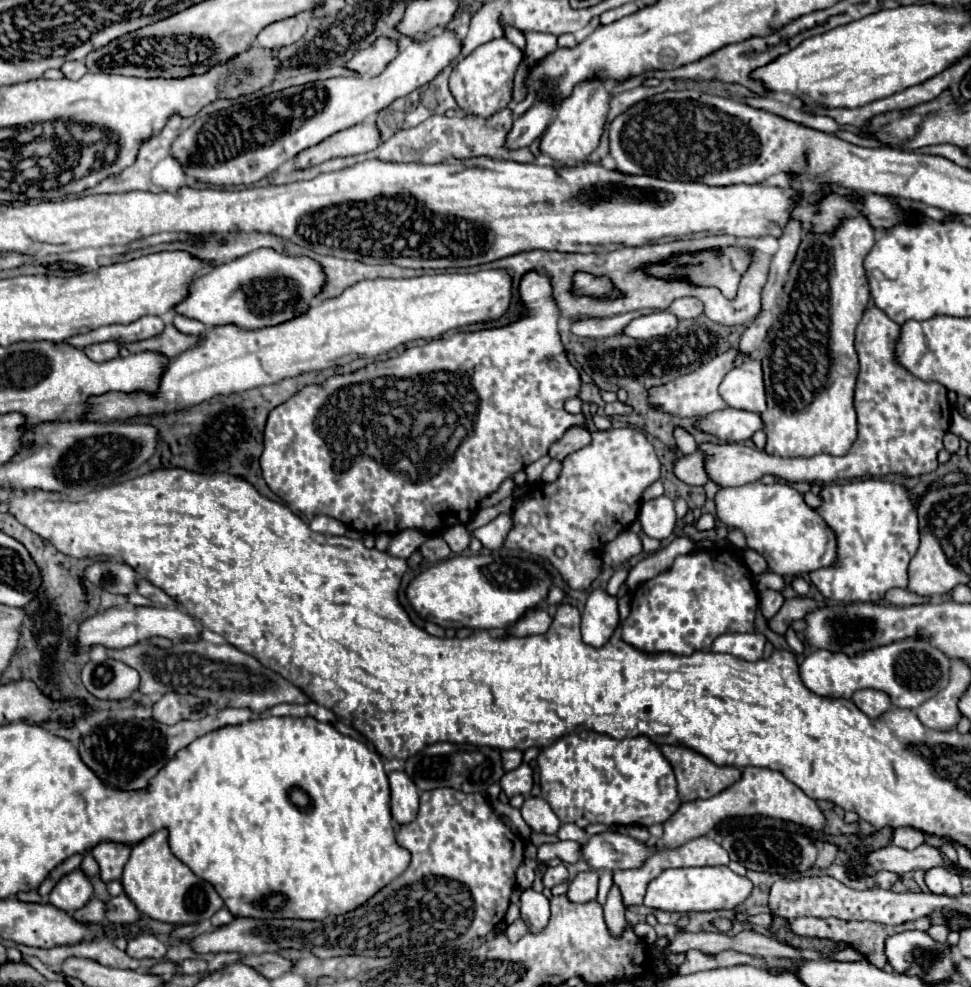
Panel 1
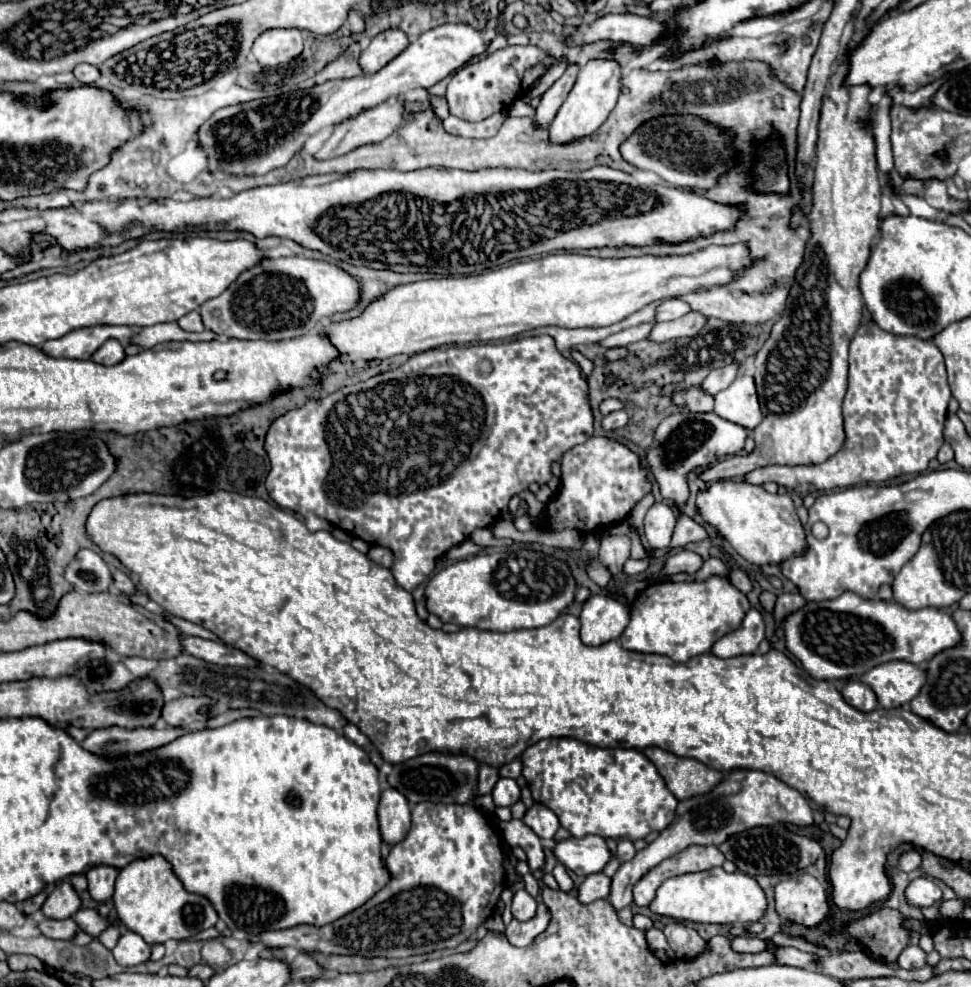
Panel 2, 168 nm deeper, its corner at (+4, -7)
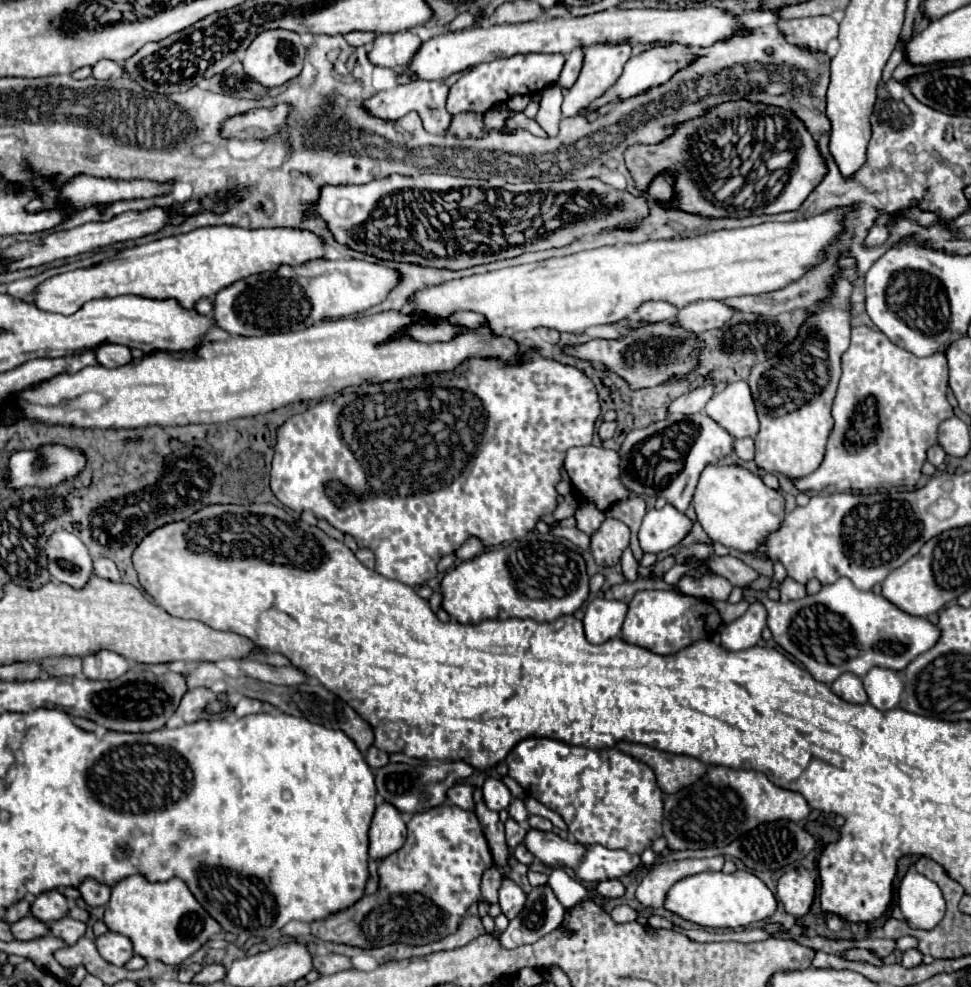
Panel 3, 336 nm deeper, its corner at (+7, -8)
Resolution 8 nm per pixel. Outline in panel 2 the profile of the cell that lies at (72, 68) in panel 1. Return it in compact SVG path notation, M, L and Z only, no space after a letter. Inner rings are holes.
M82 63L82 65L78 65L76 69L74 69L74 75L76 75L76 79L78 81L82 81L82 83L94 83L94 81L98 81L100 79L100 69L96 67L96 65L90 65L90 63Z

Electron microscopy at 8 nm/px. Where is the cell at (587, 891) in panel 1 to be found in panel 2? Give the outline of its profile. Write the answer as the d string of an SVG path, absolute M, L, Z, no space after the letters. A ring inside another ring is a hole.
M594 873L584 879L584 883L578 887L578 899L582 903L592 903L596 899L608 899L610 895L612 879L604 873Z

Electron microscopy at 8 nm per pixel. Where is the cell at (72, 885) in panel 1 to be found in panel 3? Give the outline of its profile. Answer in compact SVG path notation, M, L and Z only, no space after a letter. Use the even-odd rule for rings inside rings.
M49 890L43 892L39 898L35 898L35 902L31 904L31 914L35 918L39 918L45 924L57 922L61 918L65 918L69 914L69 904L67 898L59 892L59 890Z

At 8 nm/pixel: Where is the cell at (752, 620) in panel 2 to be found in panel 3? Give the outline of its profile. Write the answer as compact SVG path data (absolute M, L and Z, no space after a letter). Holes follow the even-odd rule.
M753 602L749 610L733 620L731 624L725 624L719 632L719 644L725 650L745 650L755 646L761 640L761 632L765 628L767 612L761 602Z

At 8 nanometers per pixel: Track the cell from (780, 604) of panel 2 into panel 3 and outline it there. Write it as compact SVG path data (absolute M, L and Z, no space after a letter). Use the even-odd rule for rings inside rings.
M785 578L785 580L783 580L783 584L781 584L779 592L781 592L779 602L801 600L801 598L805 598L805 596L807 596L807 594L805 594L805 586L803 586L803 584L799 584L799 582L795 582L795 580L791 580L791 578Z

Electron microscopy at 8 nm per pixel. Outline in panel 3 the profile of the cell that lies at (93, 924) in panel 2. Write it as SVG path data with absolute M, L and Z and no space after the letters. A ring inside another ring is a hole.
M65 916L65 918L61 918L61 920L53 922L53 924L49 924L49 928L51 928L51 932L53 932L55 936L63 938L67 944L75 944L75 942L85 934L87 924L75 920L75 918L71 918L71 916Z

